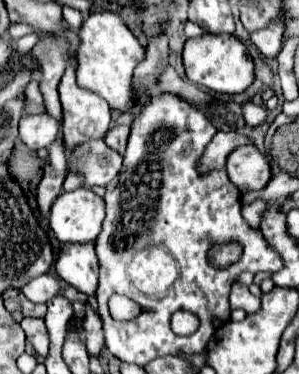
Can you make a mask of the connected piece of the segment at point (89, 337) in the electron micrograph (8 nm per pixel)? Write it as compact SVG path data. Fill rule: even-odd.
M88 304L86 314L82 318L84 328L84 342L90 356L100 356L100 350L104 348L104 336L102 336L102 320L96 314L96 310Z

